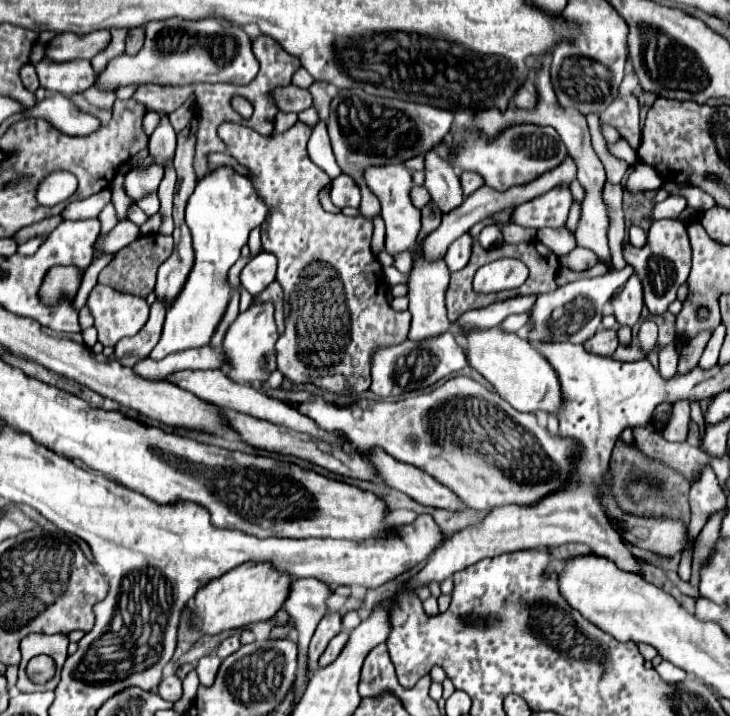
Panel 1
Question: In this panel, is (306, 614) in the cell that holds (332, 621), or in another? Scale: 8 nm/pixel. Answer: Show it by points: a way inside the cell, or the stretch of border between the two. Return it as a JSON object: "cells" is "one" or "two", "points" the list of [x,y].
{"cells":"two","points":[[305,674],[304,660],[307,659],[307,647],[310,645],[312,636],[322,618],[327,614],[327,611]]}

